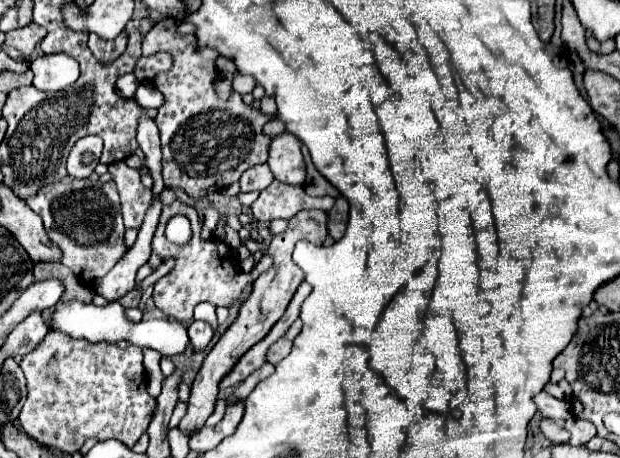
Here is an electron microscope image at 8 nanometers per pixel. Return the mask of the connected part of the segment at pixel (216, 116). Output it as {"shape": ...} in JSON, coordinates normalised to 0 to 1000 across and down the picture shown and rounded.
{"shape":[[[266,39],[244,61],[231,90],[231,122],[221,135],[218,166],[224,179],[247,179],[250,192],[266,210],[266,227],[250,258],[250,271],[260,288],[260,380],[266,406],[292,410],[305,428],[324,432],[344,410],[360,415],[369,402],[385,397],[398,367],[431,349],[437,301],[424,297],[421,284],[434,258],[398,231],[385,205],[376,205],[366,223],[356,223],[344,201],[344,179],[350,170],[347,131],[353,118],[340,105],[321,100],[315,74],[285,74],[279,48],[279,39]]]}

